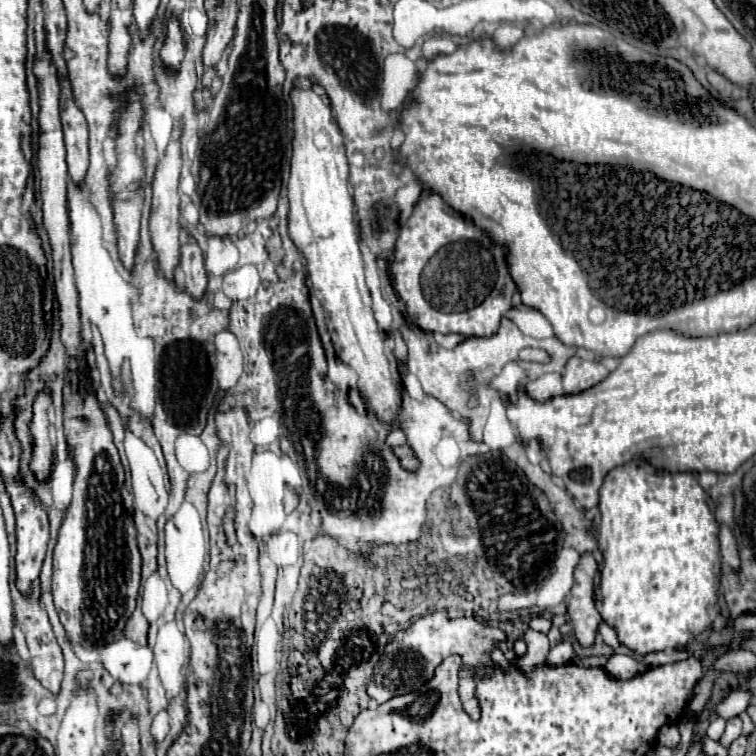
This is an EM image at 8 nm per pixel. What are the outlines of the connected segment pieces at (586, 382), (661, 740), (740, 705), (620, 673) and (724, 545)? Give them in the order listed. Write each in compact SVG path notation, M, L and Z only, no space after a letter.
M571 357L563 371L563 393L573 395L577 391L585 391L601 379L605 379L609 371L599 361L585 361L581 357Z
M673 725L661 727L661 731L657 733L657 743L663 747L675 747L679 743L679 731Z
M733 691L725 701L721 701L717 705L717 715L721 715L723 719L731 719L735 715L739 715L741 711L747 709L751 699L751 691Z
M613 655L609 657L605 671L615 679L631 679L633 675L639 675L643 671L643 663L633 655Z
M721 525L721 533L719 533L719 541L721 541L721 557L723 557L723 565L731 571L737 571L737 567L741 565L739 559L739 551L737 551L737 541L731 535L727 525Z

